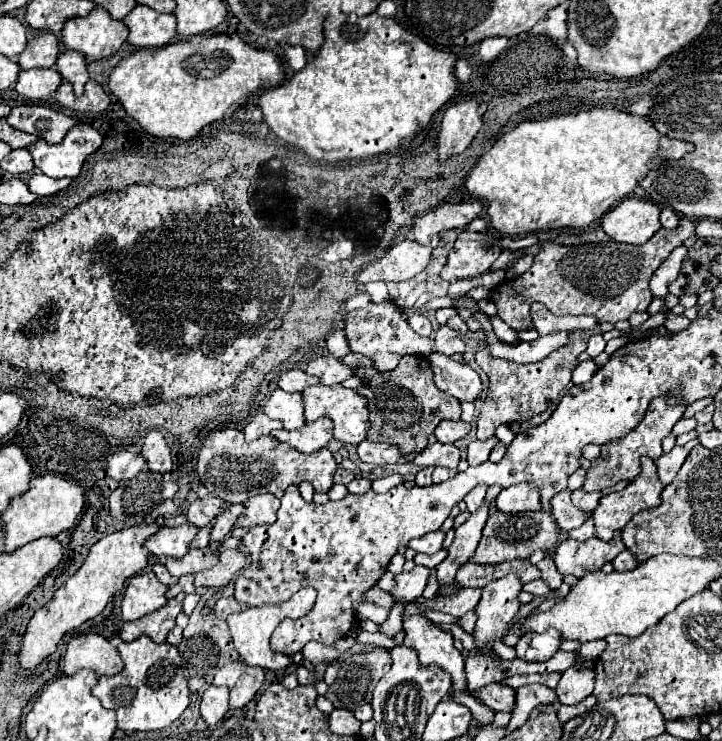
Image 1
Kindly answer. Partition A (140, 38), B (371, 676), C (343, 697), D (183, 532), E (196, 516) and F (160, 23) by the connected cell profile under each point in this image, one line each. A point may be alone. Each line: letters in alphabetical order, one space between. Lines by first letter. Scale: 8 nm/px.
A F
B C
D
E

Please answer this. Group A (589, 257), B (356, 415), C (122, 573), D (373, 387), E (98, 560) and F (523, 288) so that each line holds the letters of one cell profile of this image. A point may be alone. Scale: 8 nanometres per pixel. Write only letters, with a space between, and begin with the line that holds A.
A F
B
C E
D

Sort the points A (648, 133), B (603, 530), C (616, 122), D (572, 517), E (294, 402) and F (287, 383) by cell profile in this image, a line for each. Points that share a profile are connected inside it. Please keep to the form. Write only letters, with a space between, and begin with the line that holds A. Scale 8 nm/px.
A C
B
D
E
F

